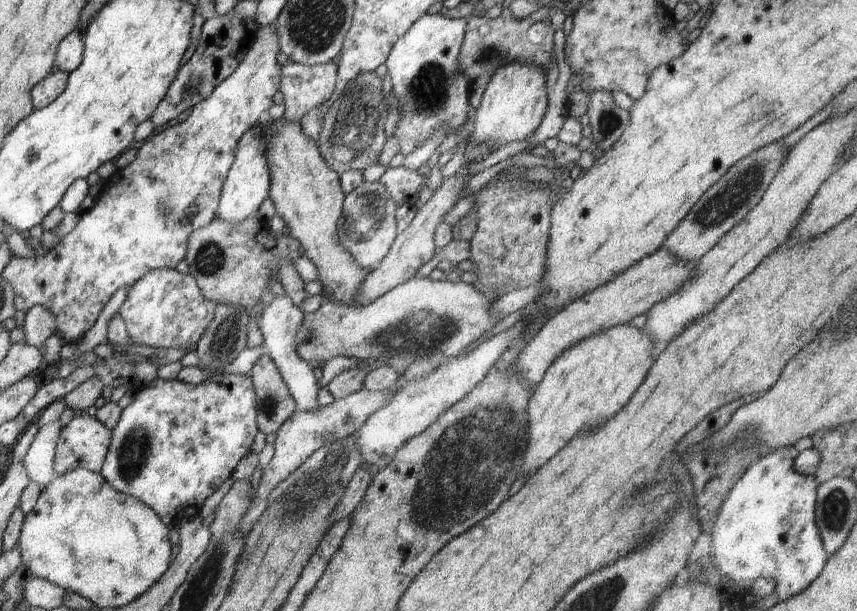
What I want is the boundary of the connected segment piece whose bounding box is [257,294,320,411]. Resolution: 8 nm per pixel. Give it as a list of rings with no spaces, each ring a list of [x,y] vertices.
[[[273,295],[265,300],[264,310],[258,316],[257,323],[264,338],[263,344],[287,384],[292,398],[296,401],[297,410],[313,411],[320,407],[317,402],[319,387],[313,368],[298,356],[294,342],[304,315],[305,313],[288,298],[288,295]]]

